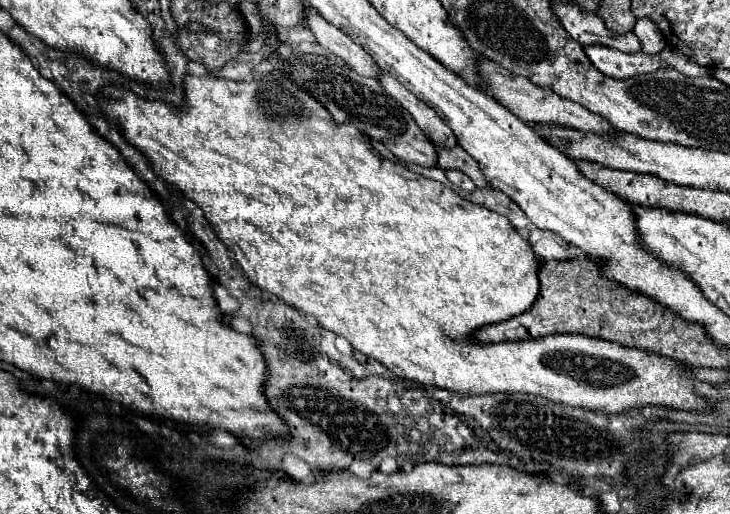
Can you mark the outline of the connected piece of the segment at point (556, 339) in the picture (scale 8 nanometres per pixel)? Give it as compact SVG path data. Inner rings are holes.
M187 74L183 80L185 92L183 92L183 108L171 108L163 100L147 100L137 96L131 90L119 90L119 88L103 88L97 94L97 104L101 108L101 114L107 122L119 128L121 136L127 144L135 146L139 152L143 152L153 172L165 180L167 184L175 186L183 192L187 200L197 204L215 236L235 254L237 264L241 266L243 274L249 278L251 284L279 296L285 300L285 304L311 314L317 318L317 322L335 334L341 334L349 340L349 344L381 362L385 368L389 368L395 376L415 380L419 384L431 384L439 388L447 388L459 394L489 394L489 392L525 392L525 394L537 394L545 396L553 402L561 402L567 406L577 408L589 408L589 410L601 410L601 412L625 412L629 408L645 406L645 404L665 404L673 408L685 408L685 410L707 410L707 400L699 396L693 390L693 378L685 372L685 366L677 362L669 362L669 358L657 358L655 354L645 354L641 350L629 350L623 346L617 346L613 342L597 340L597 338L585 338L577 334L555 334L535 340L523 340L523 342L501 342L501 344L475 344L471 334L485 324L495 324L501 320L509 320L511 316L517 316L531 308L531 302L539 294L539 280L537 270L539 262L535 260L535 254L529 250L527 240L519 236L519 232L509 224L507 218L501 214L487 210L483 206L477 206L473 202L467 202L461 198L455 190L433 182L421 174L415 174L397 162L391 162L383 158L373 144L361 134L359 130L353 130L353 126L337 126L333 118L329 118L329 112L309 98L301 88L293 86L287 78L269 76L263 78L261 84L257 82L231 82L225 78L213 78L213 76L191 76Z

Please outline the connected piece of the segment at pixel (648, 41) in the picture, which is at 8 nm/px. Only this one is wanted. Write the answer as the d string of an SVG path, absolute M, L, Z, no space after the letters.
M641 18L635 24L635 34L639 36L641 44L643 44L643 52L647 54L657 54L659 50L666 47L666 40L661 36L659 28L655 26L655 22L651 22L649 18Z

